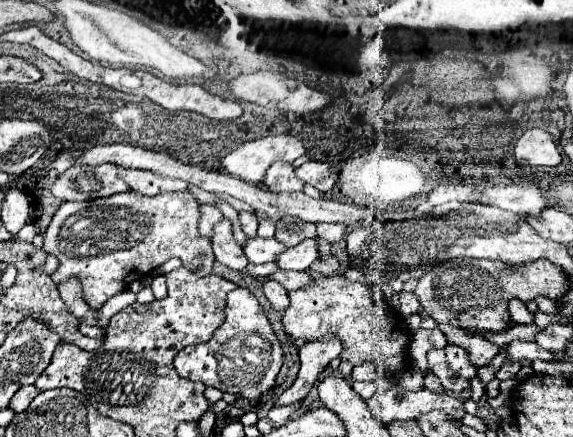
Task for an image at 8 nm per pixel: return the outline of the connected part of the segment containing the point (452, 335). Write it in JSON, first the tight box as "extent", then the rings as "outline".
{"extent":[437,324,499,368],"outline":[[[437,324],[437,326],[445,334],[447,344],[455,344],[455,346],[463,348],[469,354],[469,362],[475,368],[487,366],[493,360],[495,352],[499,350],[499,346],[495,346],[493,342],[489,342],[481,334],[471,334],[467,330],[461,330],[461,328],[455,328],[455,326],[447,326],[447,324]]]}

